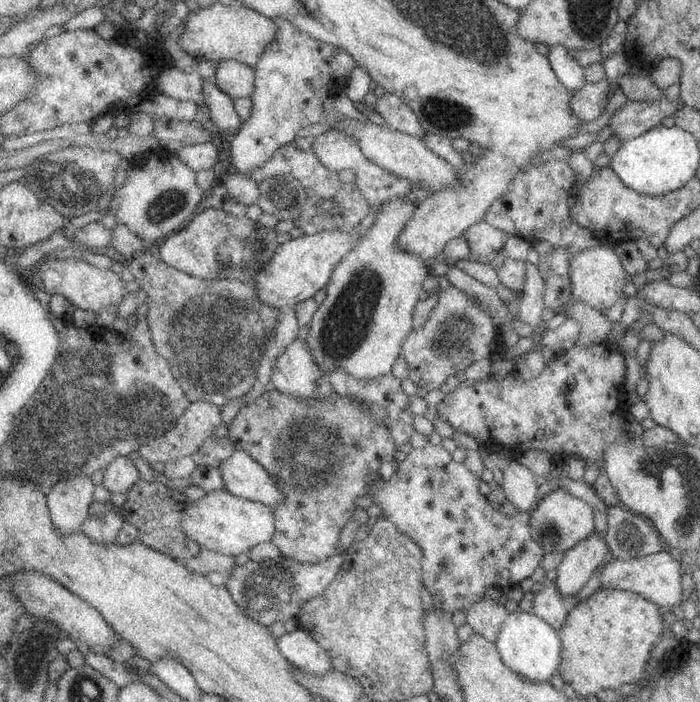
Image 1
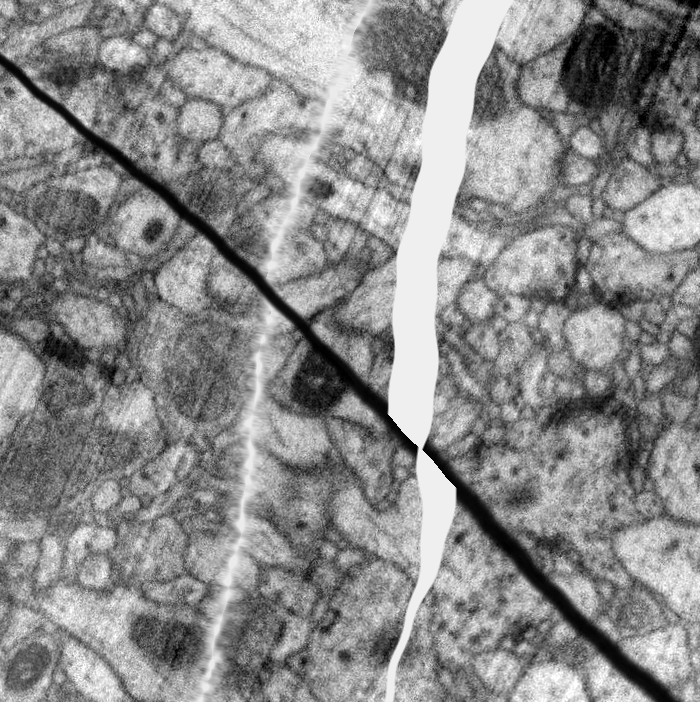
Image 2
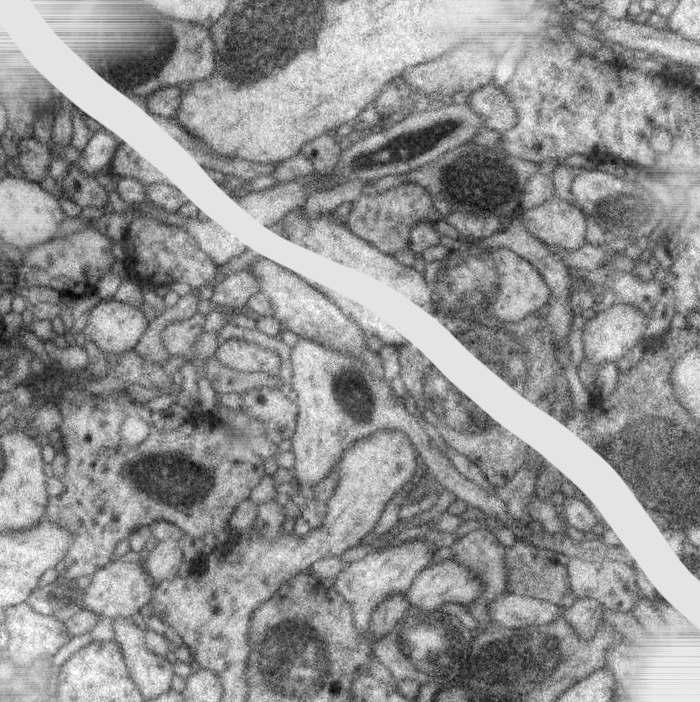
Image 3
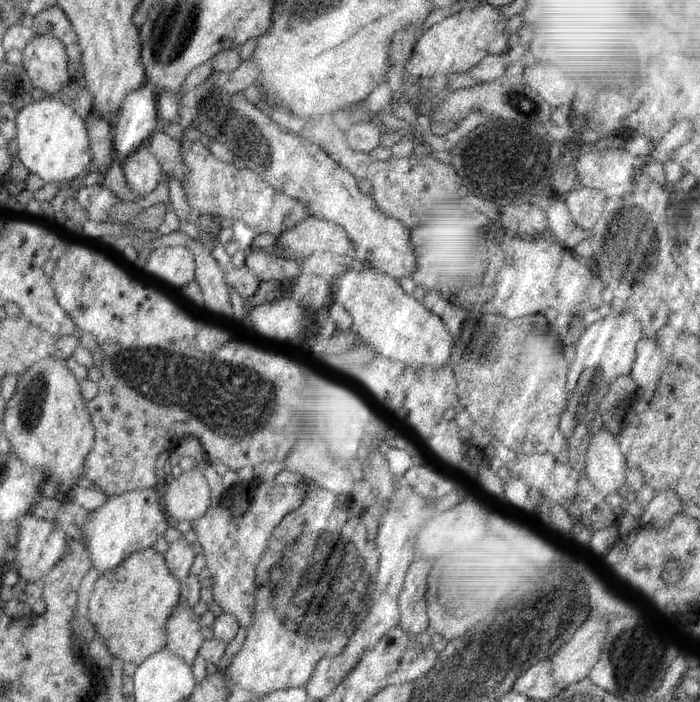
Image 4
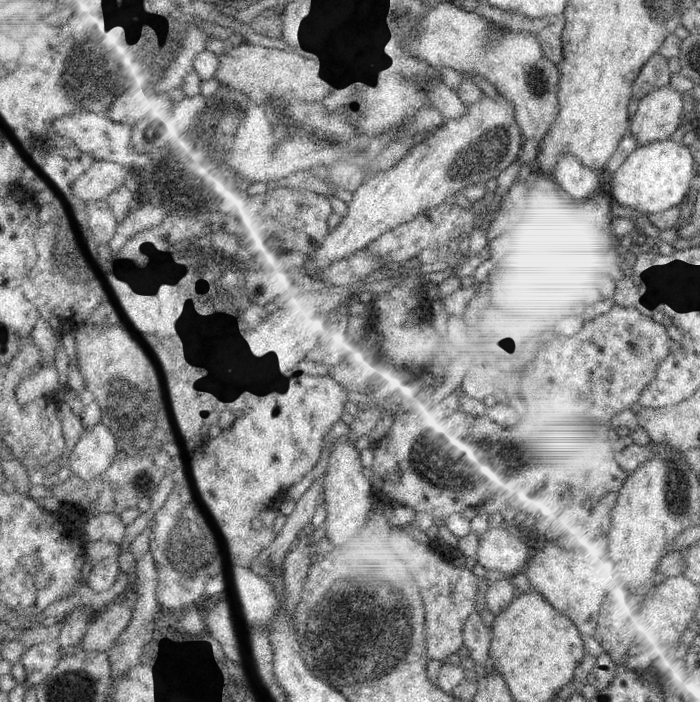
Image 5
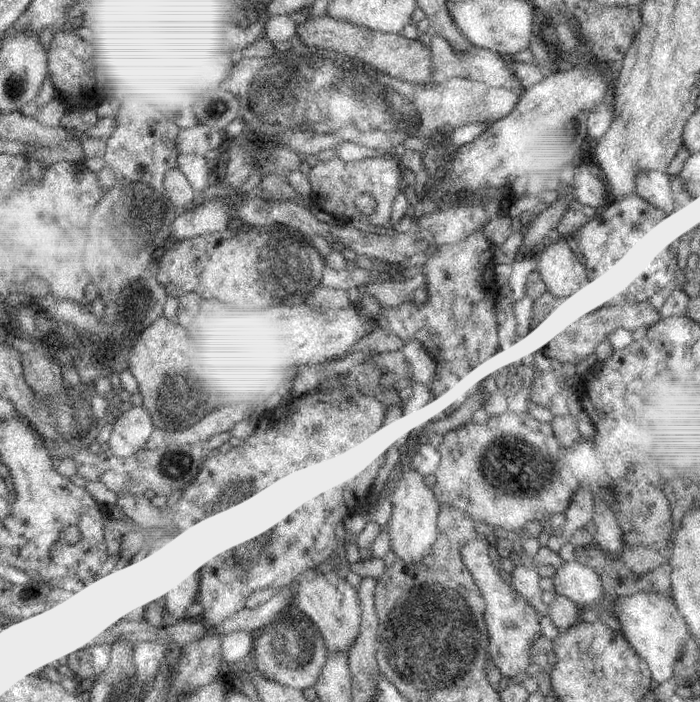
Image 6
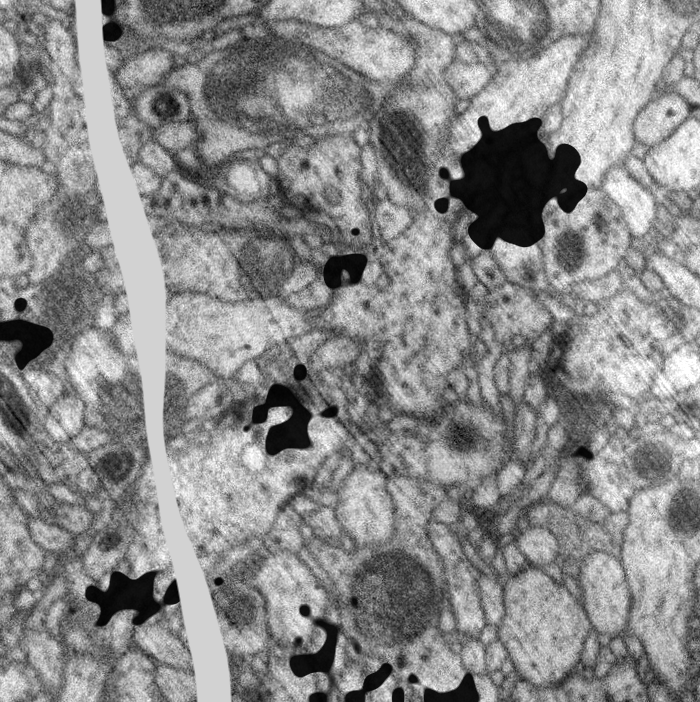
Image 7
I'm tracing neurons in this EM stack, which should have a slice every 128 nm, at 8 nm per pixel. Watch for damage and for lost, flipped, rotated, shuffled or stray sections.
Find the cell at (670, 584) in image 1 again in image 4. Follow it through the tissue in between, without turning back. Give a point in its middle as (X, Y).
(40, 545)

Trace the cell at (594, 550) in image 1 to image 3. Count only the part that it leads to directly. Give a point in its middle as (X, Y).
(153, 674)

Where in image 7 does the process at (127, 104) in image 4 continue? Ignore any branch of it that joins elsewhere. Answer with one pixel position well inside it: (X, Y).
(637, 204)

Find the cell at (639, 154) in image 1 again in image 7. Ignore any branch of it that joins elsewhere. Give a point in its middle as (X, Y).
(684, 163)

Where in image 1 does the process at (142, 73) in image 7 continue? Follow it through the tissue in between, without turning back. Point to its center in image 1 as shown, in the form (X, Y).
(236, 79)

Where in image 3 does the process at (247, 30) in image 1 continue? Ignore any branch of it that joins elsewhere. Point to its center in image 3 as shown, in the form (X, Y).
(470, 67)

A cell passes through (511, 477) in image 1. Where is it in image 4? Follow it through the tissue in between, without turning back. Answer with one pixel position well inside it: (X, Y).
(188, 497)

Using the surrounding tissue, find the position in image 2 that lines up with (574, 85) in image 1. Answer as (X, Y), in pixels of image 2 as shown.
(578, 147)

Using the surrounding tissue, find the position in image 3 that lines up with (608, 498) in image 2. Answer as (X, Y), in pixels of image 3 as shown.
(90, 486)

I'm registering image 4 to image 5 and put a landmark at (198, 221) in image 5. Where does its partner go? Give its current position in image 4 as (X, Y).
(486, 202)

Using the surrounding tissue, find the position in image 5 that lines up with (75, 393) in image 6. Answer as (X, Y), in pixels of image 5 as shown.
(34, 411)

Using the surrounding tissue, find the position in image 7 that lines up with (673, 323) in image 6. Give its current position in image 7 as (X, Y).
(622, 295)

